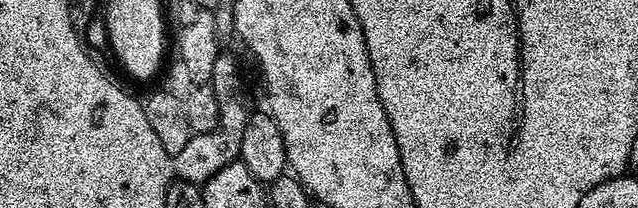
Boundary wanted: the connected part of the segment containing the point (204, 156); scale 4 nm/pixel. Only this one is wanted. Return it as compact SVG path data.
M226 51L218 55L208 83L213 87L216 105L219 108L216 127L210 131L191 134L187 146L176 153L166 152L164 147L160 147L162 163L168 167L168 176L162 180L163 190L170 188L177 181L203 185L216 171L222 170L228 163L241 156L244 128L247 126L250 109L245 105L246 97L241 90L242 79L238 67Z

